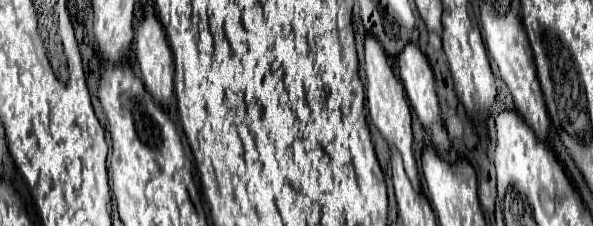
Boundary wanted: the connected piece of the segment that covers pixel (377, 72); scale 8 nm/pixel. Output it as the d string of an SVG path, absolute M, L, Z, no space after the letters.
M366 36L364 52L366 52L366 106L370 112L370 118L374 126L380 130L380 134L386 138L386 142L400 150L406 174L412 186L420 192L420 176L418 176L418 168L416 168L416 160L412 152L412 112L410 112L410 104L404 94L404 86L396 80L388 64L388 56L382 44L374 36Z

